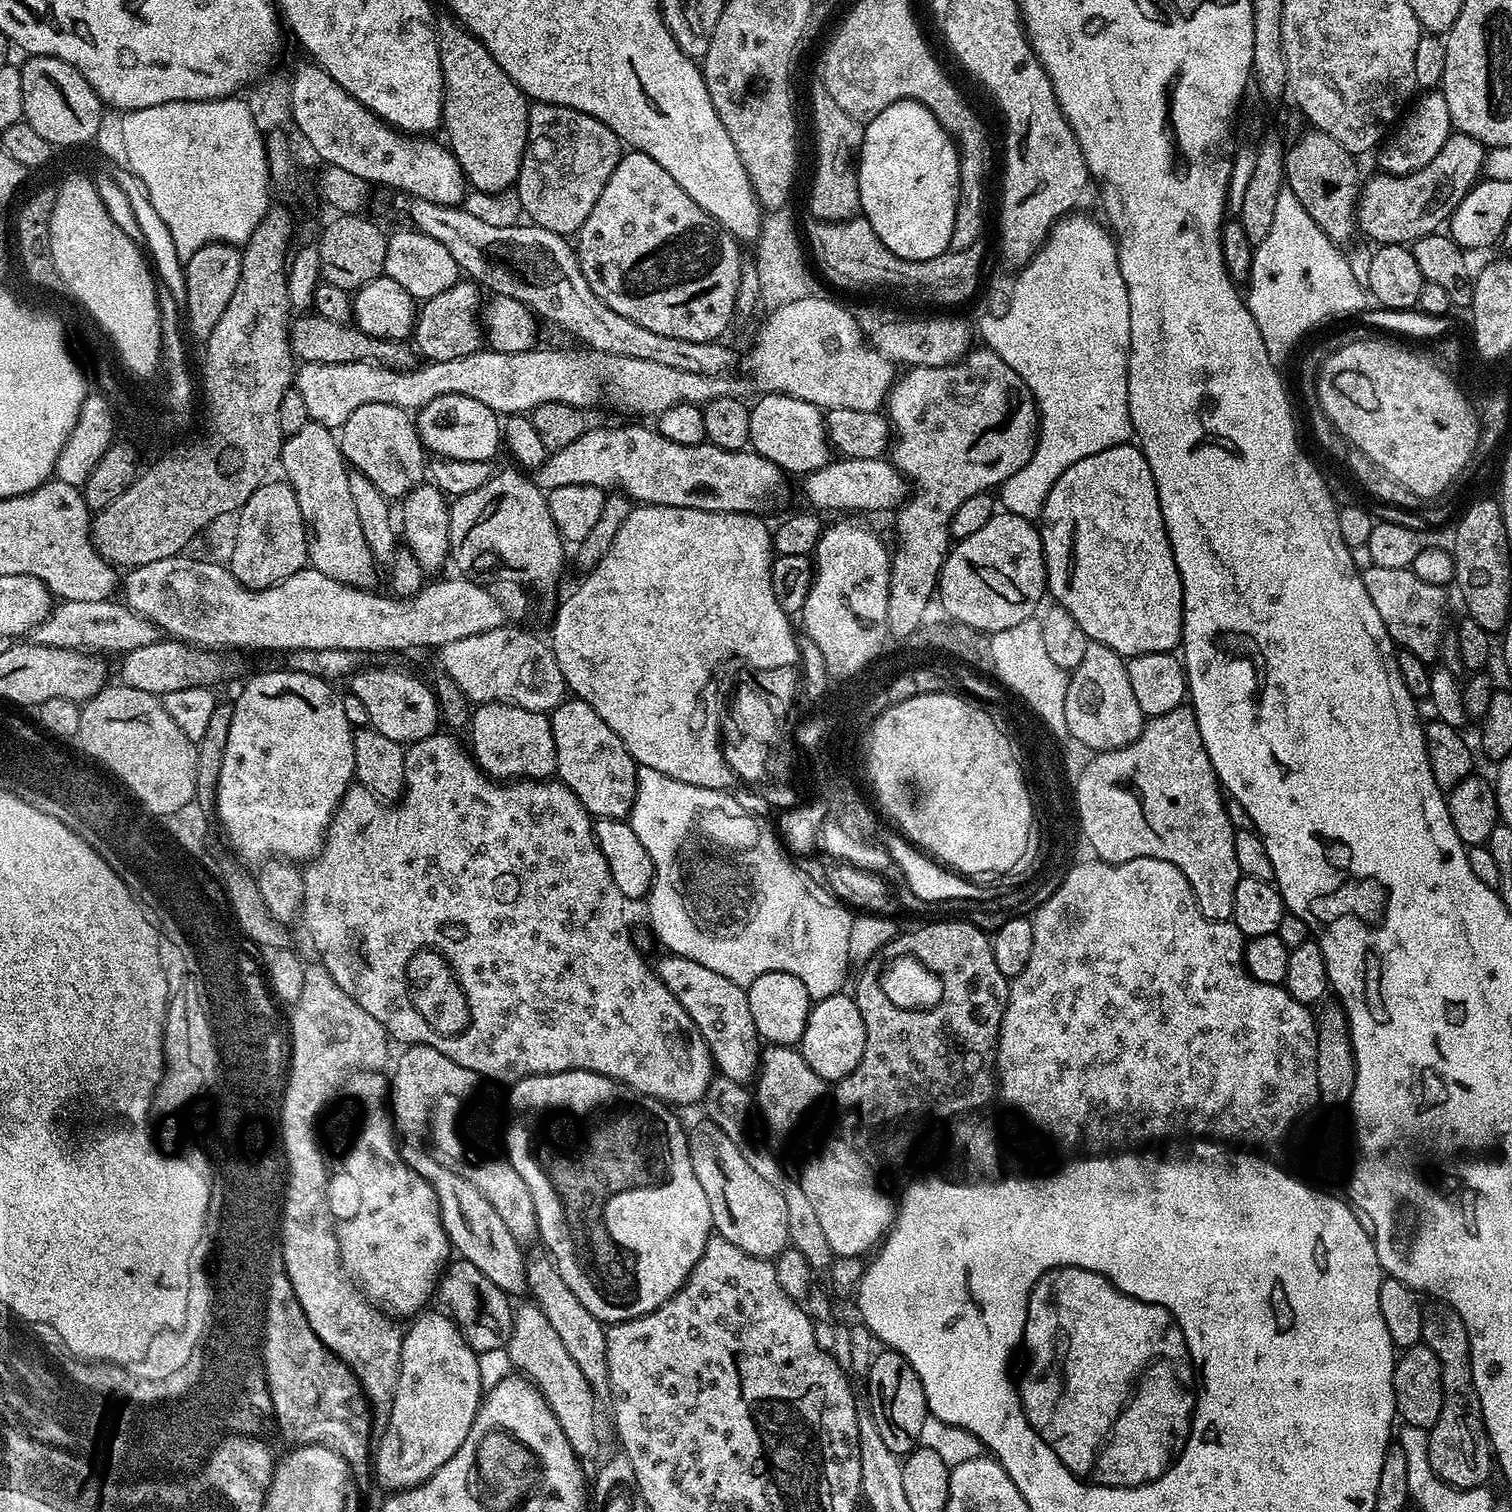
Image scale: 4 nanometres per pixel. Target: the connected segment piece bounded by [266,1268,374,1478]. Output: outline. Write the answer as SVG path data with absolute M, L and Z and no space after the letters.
M276 1268L276 1276L272 1276L272 1300L268 1300L268 1373L266 1373L266 1378L268 1379L268 1390L270 1392L274 1420L278 1428L280 1424L280 1432L286 1439L293 1440L291 1443L296 1446L322 1444L328 1448L332 1448L349 1464L354 1477L361 1478L361 1476L366 1475L367 1472L369 1475L370 1444L368 1448L368 1439L373 1439L374 1433L372 1431L372 1406L368 1402L368 1396L364 1393L364 1387L360 1385L360 1379L350 1370L350 1366L346 1366L346 1362L339 1360L338 1357L320 1341L318 1334L314 1334L314 1330L310 1330L310 1322L306 1322L306 1314L294 1294L294 1286L290 1286L290 1278L286 1272L280 1272L280 1268Z

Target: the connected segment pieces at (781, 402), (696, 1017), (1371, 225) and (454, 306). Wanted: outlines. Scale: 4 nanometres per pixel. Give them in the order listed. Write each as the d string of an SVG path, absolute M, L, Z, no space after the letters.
M769 392L759 397L760 401L750 408L751 451L774 462L785 474L807 474L830 463L830 445L826 435L826 416L818 406L802 402L781 392Z
M664 954L654 967L658 978L682 1002L686 1014L698 1026L702 1038L712 1055L712 1063L719 1075L733 1078L755 1077L762 1051L762 1039L755 1030L753 1015L750 1014L750 1003L747 1002L747 991L741 985L722 978L722 974L694 962L690 958Z
M1453 131L1445 144L1439 145L1429 155L1428 164L1422 170L1414 170L1405 176L1390 176L1375 174L1363 181L1360 198L1356 201L1356 227L1361 233L1365 232L1370 239L1376 240L1377 245L1403 244L1411 246L1424 236L1431 236L1437 231L1440 223L1447 221L1452 212L1462 202L1462 198L1477 183L1484 171L1485 145L1479 144L1466 134Z
M461 282L419 305L416 326L412 329L410 340L425 361L450 362L450 358L478 351L482 344L482 325L479 318L482 299L480 300L479 291L481 289L475 283Z

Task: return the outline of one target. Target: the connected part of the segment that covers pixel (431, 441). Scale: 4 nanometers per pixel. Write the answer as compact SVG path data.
M462 394L444 396L419 409L414 419L416 433L433 457L442 460L482 462L492 460L495 452L501 451L501 417L494 410L490 410L490 406L482 406L482 402L474 402L474 398L466 398Z

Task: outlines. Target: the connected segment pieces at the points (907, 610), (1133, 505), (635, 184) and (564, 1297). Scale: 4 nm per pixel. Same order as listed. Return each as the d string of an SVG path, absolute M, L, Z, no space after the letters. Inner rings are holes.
M986 346L973 347L956 364L908 368L905 373L893 384L886 401L886 415L894 433L890 463L911 485L910 495L894 512L896 548L894 544L886 598L887 631L901 638L907 638L925 623L928 603L931 600L933 603L937 595L940 568L950 551L948 527L950 518L954 518L954 510L958 510L966 498L999 489L1006 478L1018 474L1018 470L1022 470L1036 453L1038 439L1035 398L1026 382L1022 382L1022 378Z
M1135 443L1110 446L1102 454L1074 462L1054 482L1040 511L1040 541L1044 547L1046 588L1055 603L1070 612L1089 641L1131 658L1172 652L1184 638L1184 591L1174 554L1164 529L1154 474Z
M635 150L625 151L621 155L614 174L610 174L602 194L598 194L598 202L594 202L594 210L590 210L590 218L586 218L586 222L574 240L576 260L580 263L580 269L590 290L594 290L594 294L602 302L606 302L610 310L614 310L614 314L622 314L622 318L630 318L630 322L636 322L638 326L644 326L646 330L652 330L654 334L664 334L666 338L685 339L686 342L720 340L723 332L728 328L728 323L732 318L734 319L735 295L738 294L742 263L739 247L741 248L741 245L736 237L720 227L714 217L706 214L706 210L702 210L702 206L698 206L698 202L694 202L694 198L690 198L690 194L686 194L686 190L682 190L682 186L678 186L678 182L674 182L674 178L670 178L670 174L662 170L662 166L658 166L658 162L654 162L654 158Z
M542 1254L534 1258L529 1257L525 1268L528 1292L533 1301L542 1309L548 1322L562 1339L567 1352L586 1377L586 1382L590 1382L597 1401L607 1401L610 1397L610 1386L608 1385L608 1367L606 1366L605 1325L598 1318L594 1318L594 1314L590 1314L590 1310L586 1310L586 1306L582 1306L582 1302L578 1301L578 1296L563 1281L562 1276L557 1272L556 1265L549 1257Z

